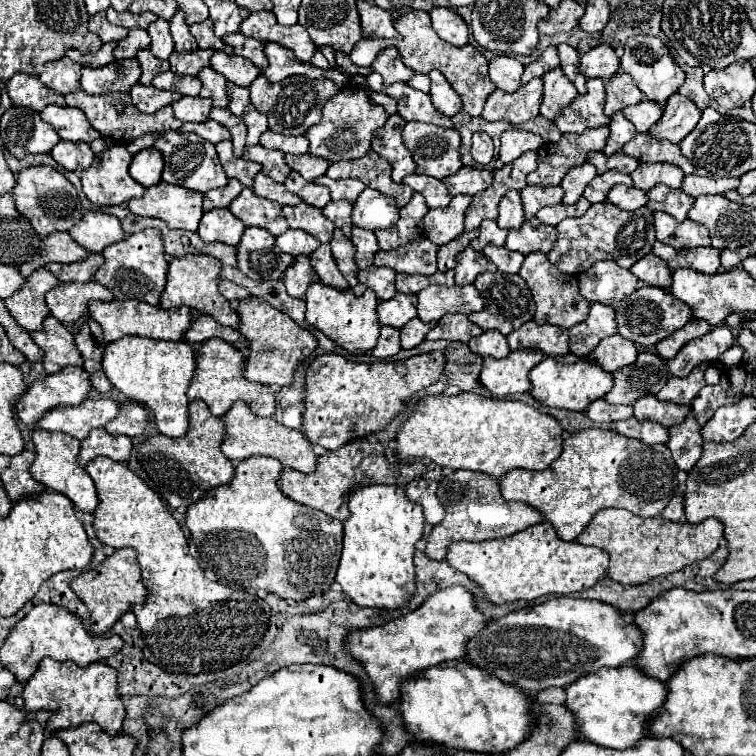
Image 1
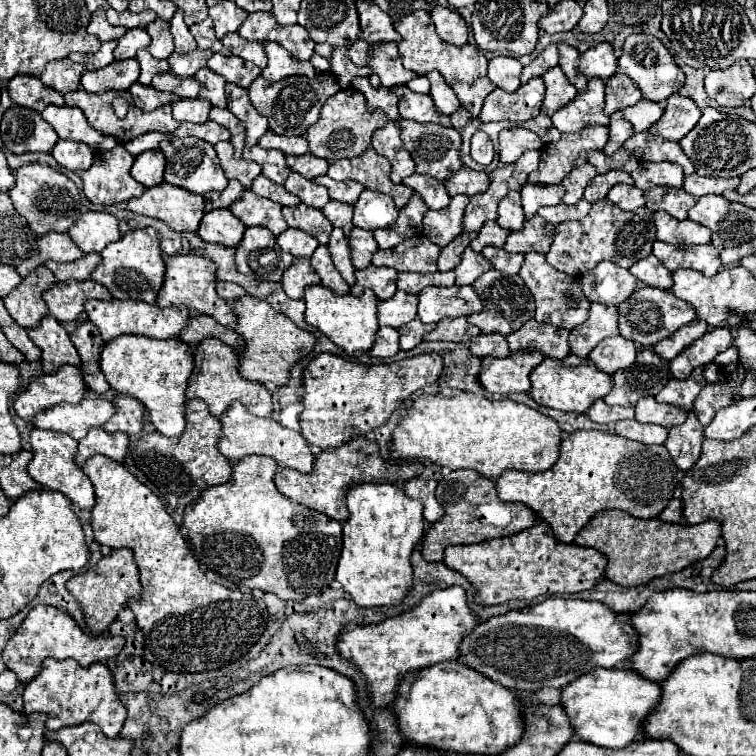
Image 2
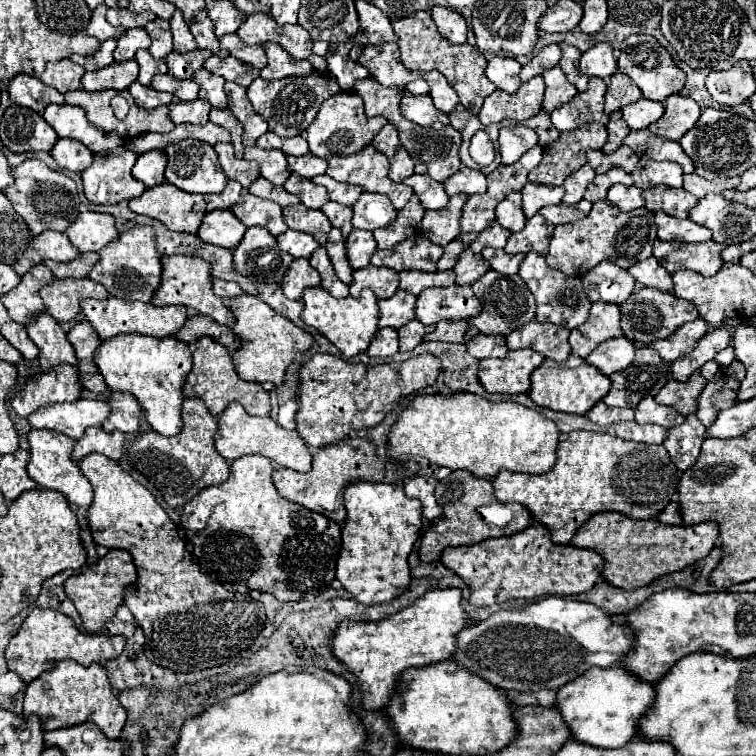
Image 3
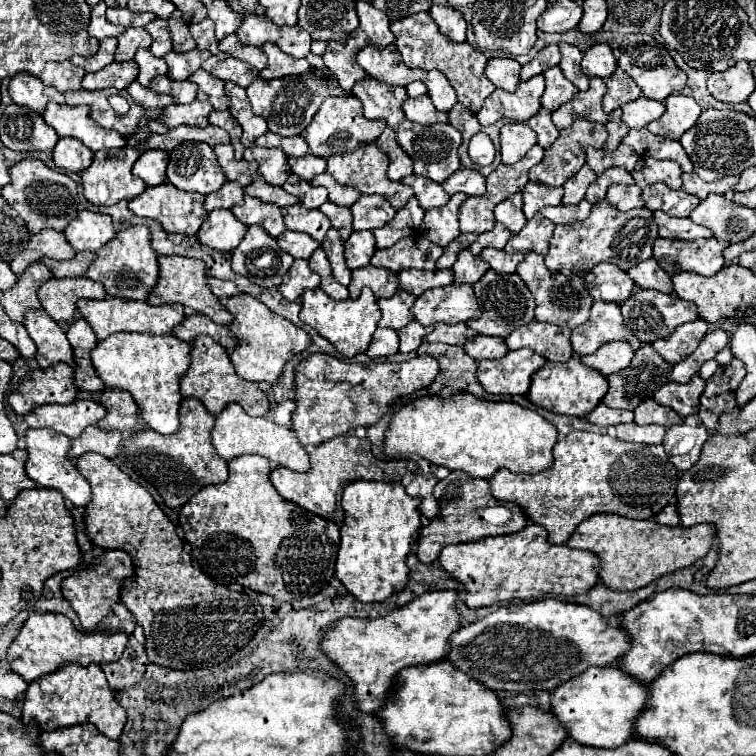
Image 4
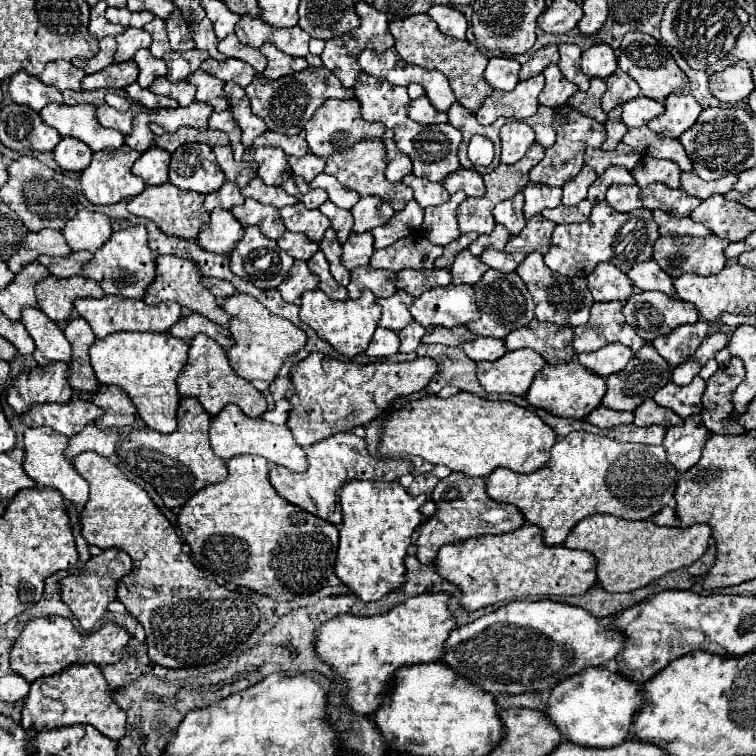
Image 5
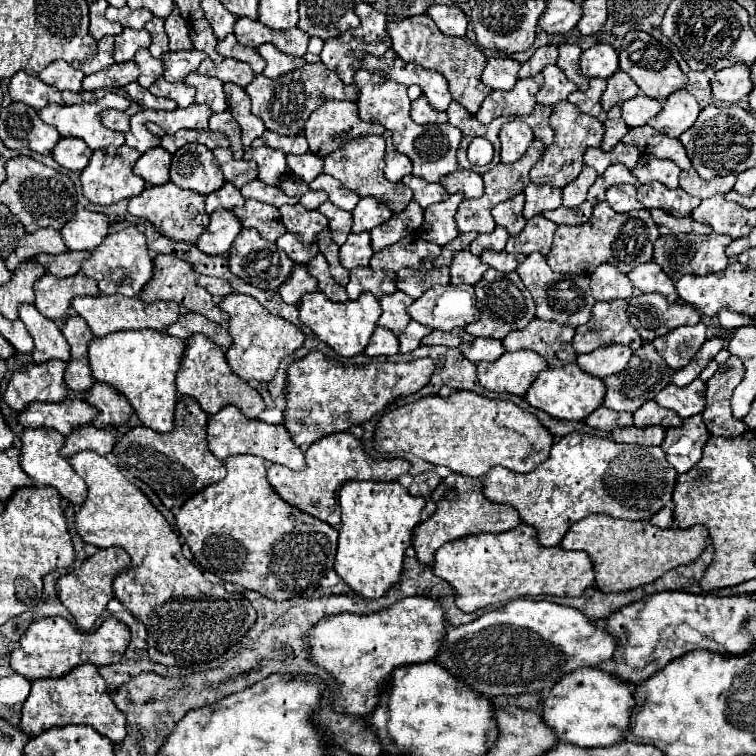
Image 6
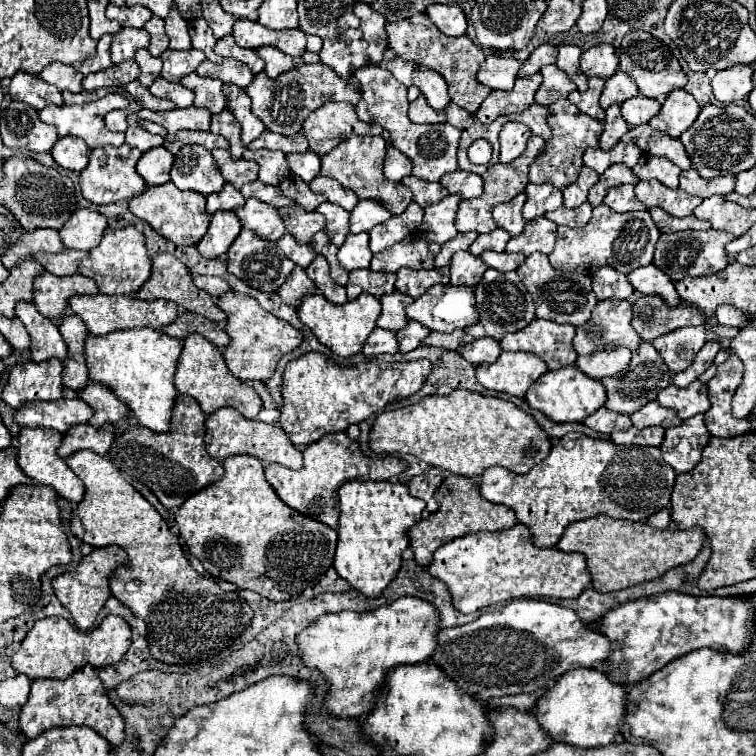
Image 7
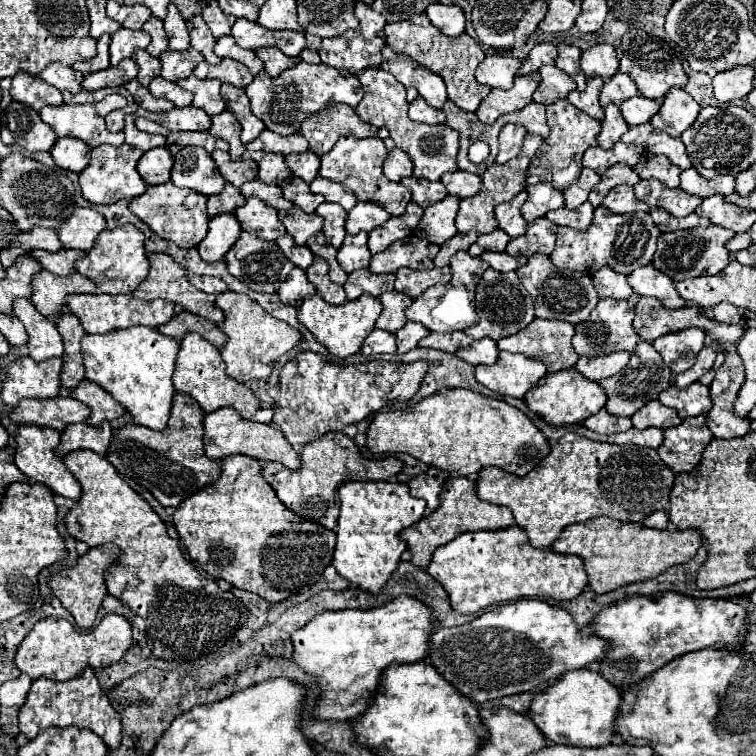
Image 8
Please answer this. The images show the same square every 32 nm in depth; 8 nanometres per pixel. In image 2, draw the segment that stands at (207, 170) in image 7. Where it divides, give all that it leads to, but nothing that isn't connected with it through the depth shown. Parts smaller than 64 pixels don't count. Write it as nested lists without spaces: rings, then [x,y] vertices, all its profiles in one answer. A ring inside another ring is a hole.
[[[178,138],[178,140],[166,140],[160,144],[160,150],[166,156],[166,172],[164,172],[164,180],[168,184],[174,184],[178,188],[196,192],[196,194],[206,194],[206,192],[220,192],[226,184],[228,178],[224,176],[218,158],[216,158],[216,150],[212,144],[202,142],[198,138]]]

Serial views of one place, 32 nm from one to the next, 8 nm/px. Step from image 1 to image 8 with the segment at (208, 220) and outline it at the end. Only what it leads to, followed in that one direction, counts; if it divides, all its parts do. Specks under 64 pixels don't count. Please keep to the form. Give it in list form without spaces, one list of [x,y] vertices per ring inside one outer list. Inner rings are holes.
[[[222,214],[214,216],[210,220],[210,230],[202,244],[198,246],[198,254],[204,262],[220,262],[224,254],[234,246],[234,242],[240,238],[242,226],[238,224],[238,218],[234,214]]]

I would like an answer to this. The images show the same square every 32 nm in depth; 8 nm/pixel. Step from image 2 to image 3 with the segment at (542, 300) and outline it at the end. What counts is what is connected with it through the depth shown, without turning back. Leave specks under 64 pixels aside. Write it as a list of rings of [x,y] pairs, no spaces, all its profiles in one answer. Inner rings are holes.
[[[536,252],[526,254],[524,262],[520,264],[518,274],[536,298],[536,320],[538,322],[550,322],[550,324],[574,330],[576,326],[580,326],[588,320],[588,312],[590,312],[592,302],[586,296],[586,292],[582,288],[582,280],[578,276],[566,276],[554,268],[548,268],[544,258]]]

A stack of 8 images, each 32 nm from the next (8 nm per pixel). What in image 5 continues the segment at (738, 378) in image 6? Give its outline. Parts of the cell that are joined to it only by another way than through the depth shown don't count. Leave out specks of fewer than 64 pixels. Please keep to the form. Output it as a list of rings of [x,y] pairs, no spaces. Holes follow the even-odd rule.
[[[730,358],[720,372],[706,382],[702,396],[704,408],[700,412],[702,422],[712,434],[740,434],[744,428],[732,420],[732,392],[744,378],[744,364],[740,358]]]

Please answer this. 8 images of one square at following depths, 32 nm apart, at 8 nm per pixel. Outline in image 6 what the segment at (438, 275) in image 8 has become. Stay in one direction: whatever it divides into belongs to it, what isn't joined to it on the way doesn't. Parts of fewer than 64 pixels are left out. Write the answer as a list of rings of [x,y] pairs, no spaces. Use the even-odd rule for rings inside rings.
[[[446,266],[432,268],[432,270],[402,268],[402,270],[398,270],[396,288],[406,292],[412,298],[420,298],[434,284],[448,284],[448,282],[450,282],[450,272]]]

